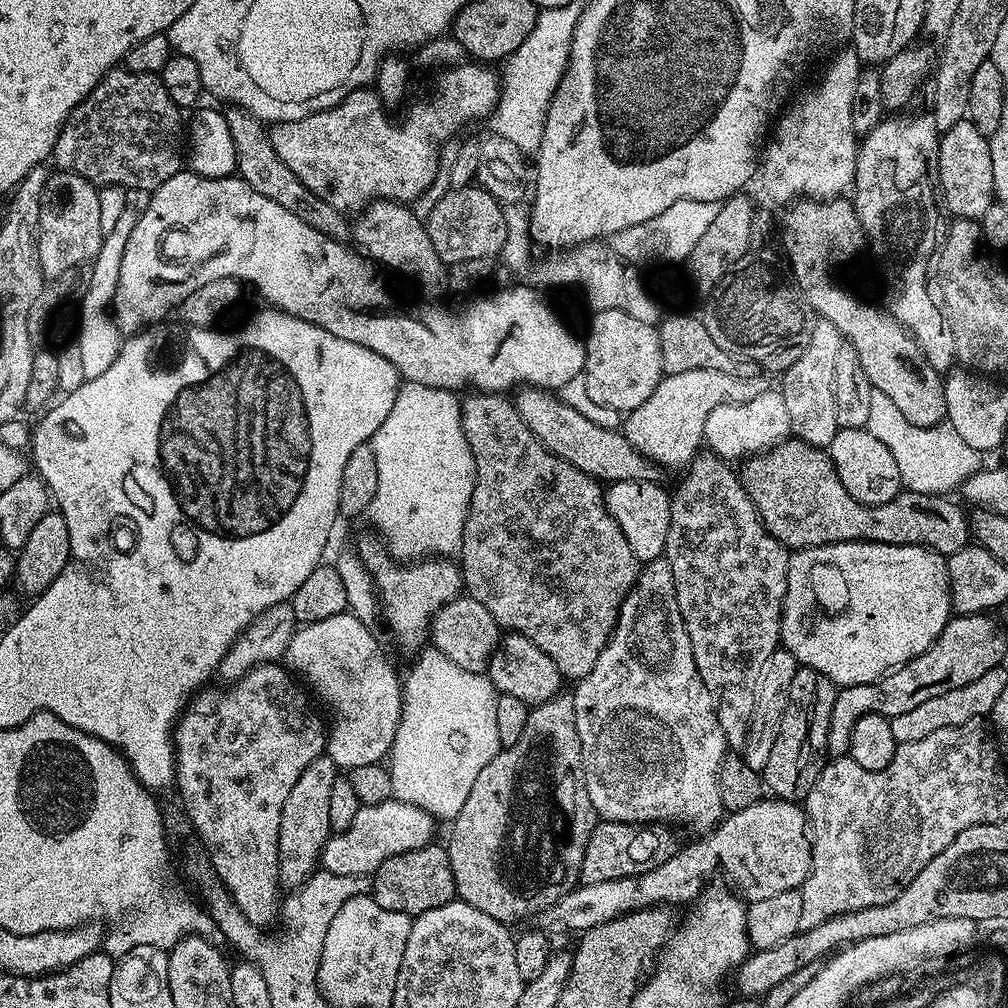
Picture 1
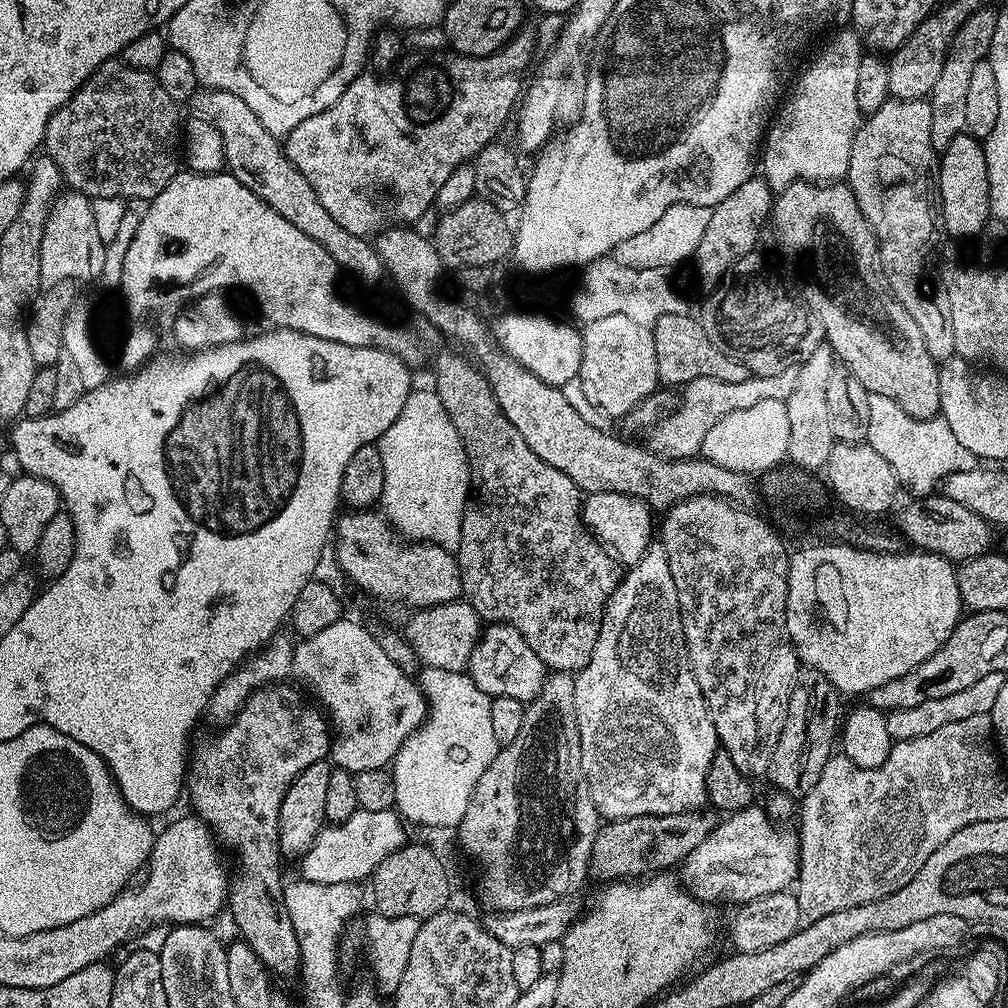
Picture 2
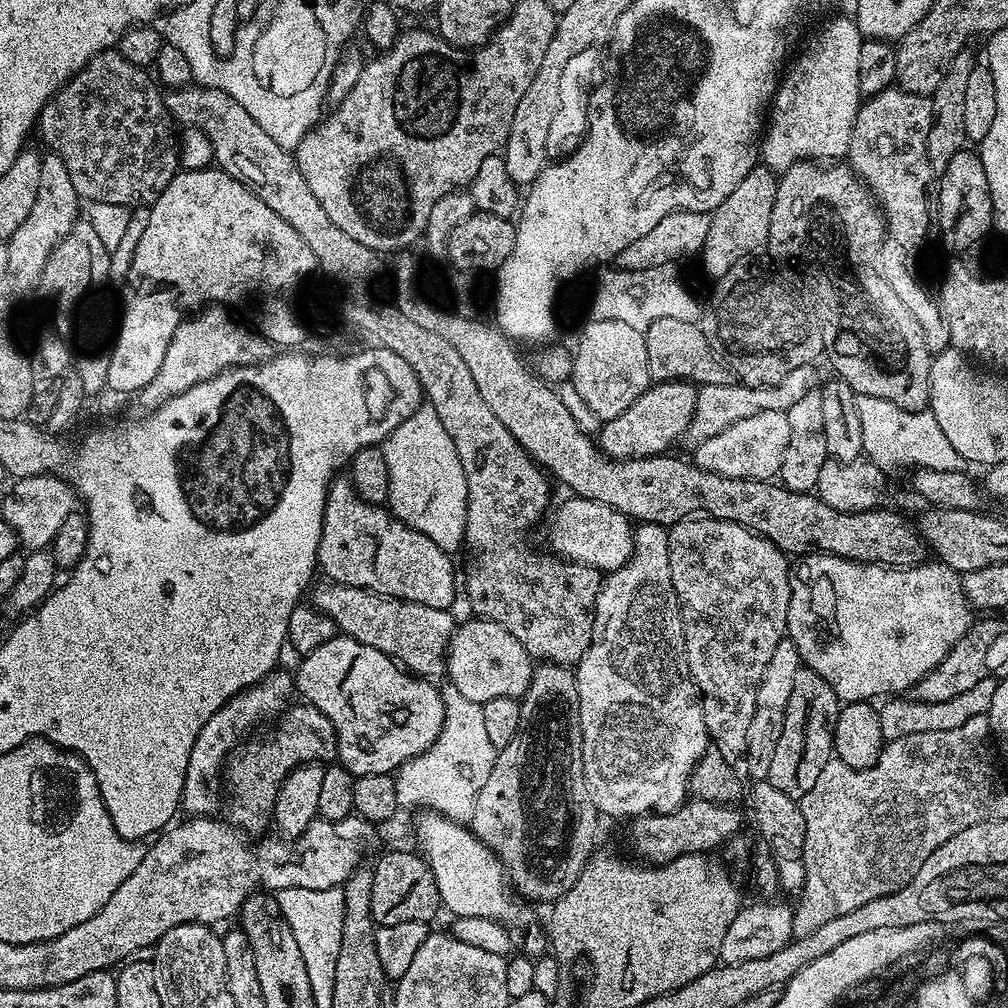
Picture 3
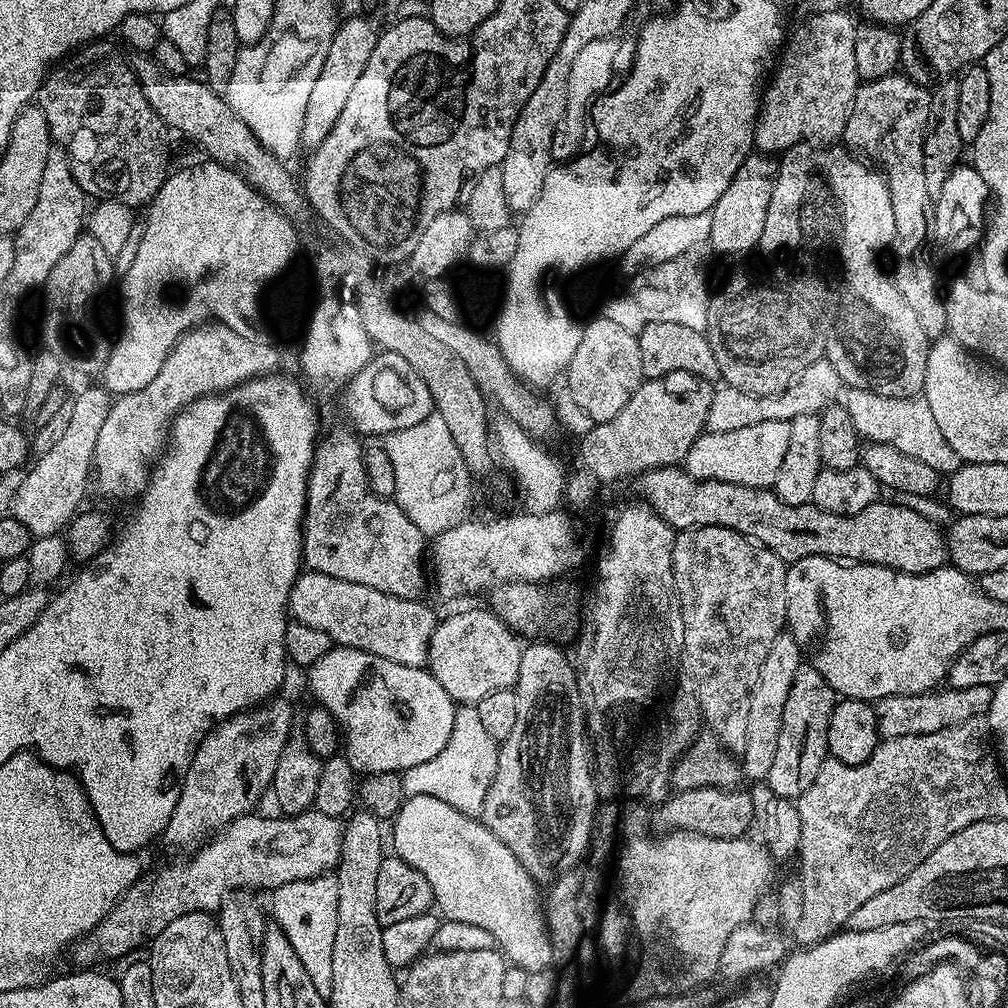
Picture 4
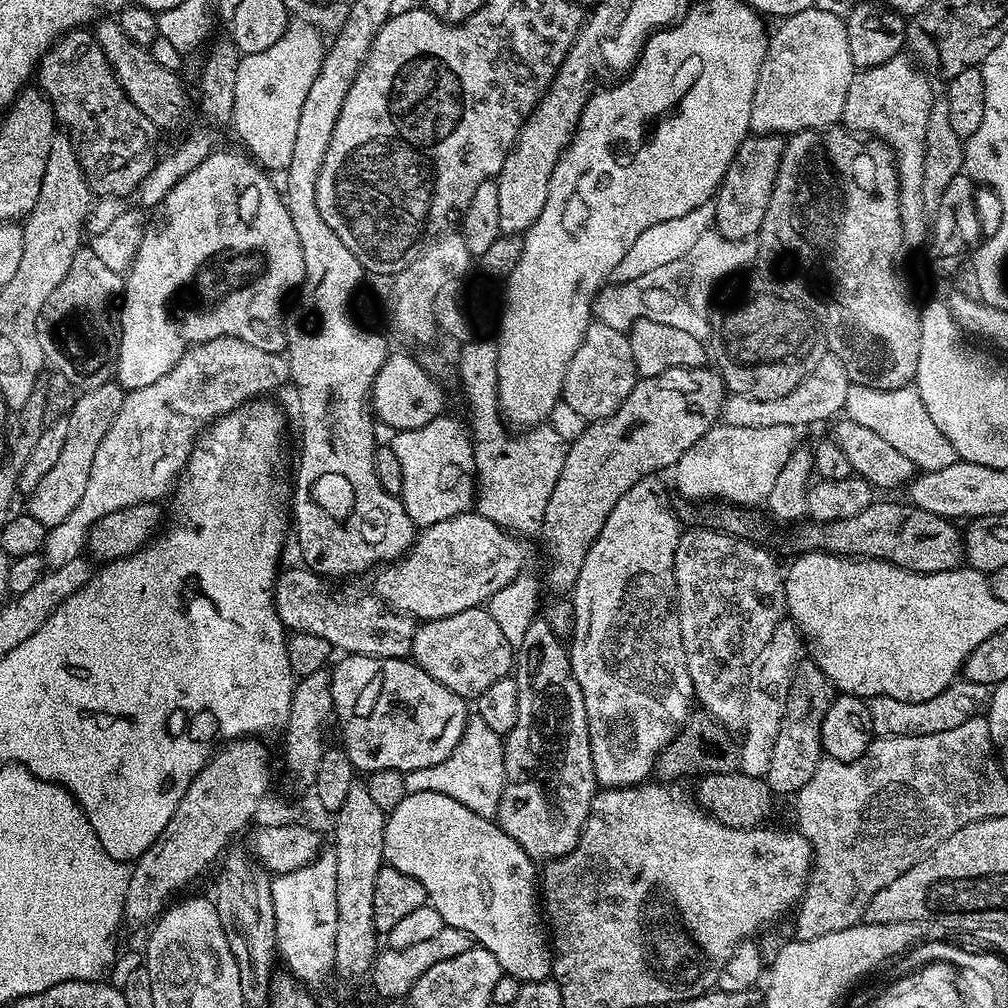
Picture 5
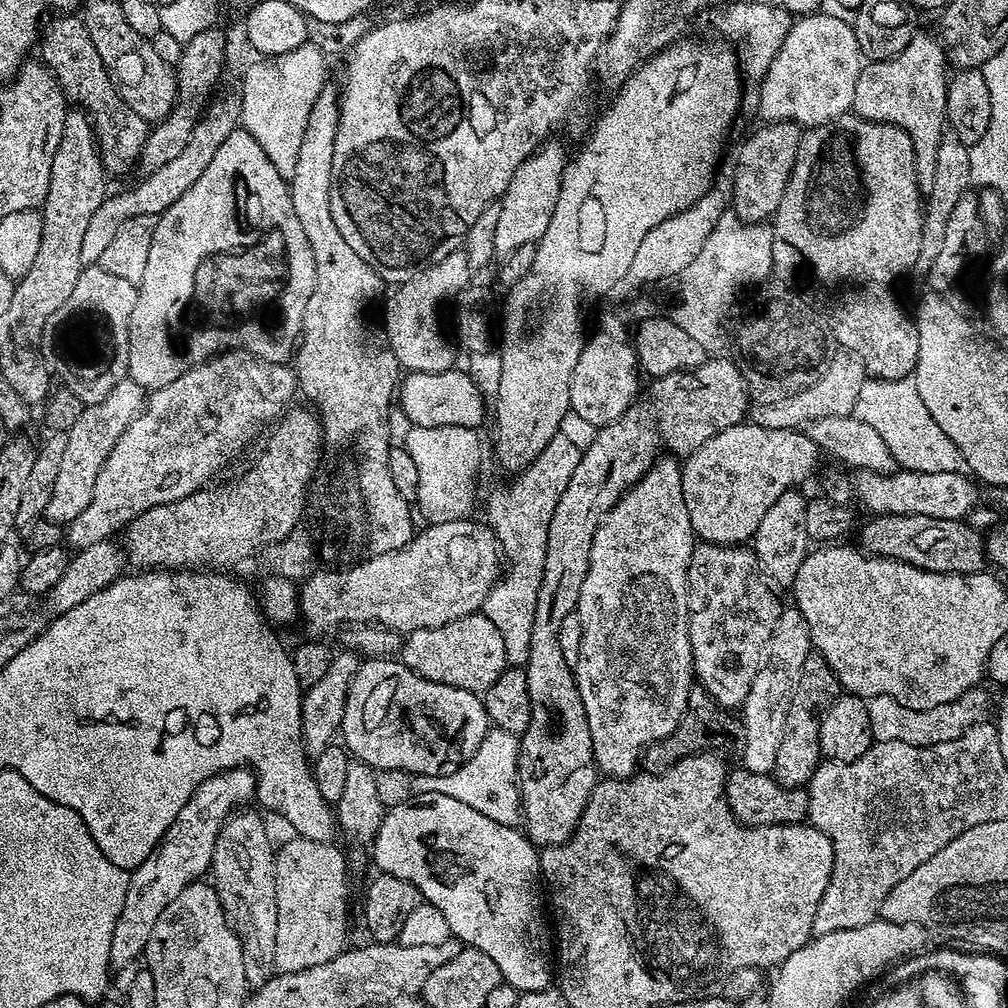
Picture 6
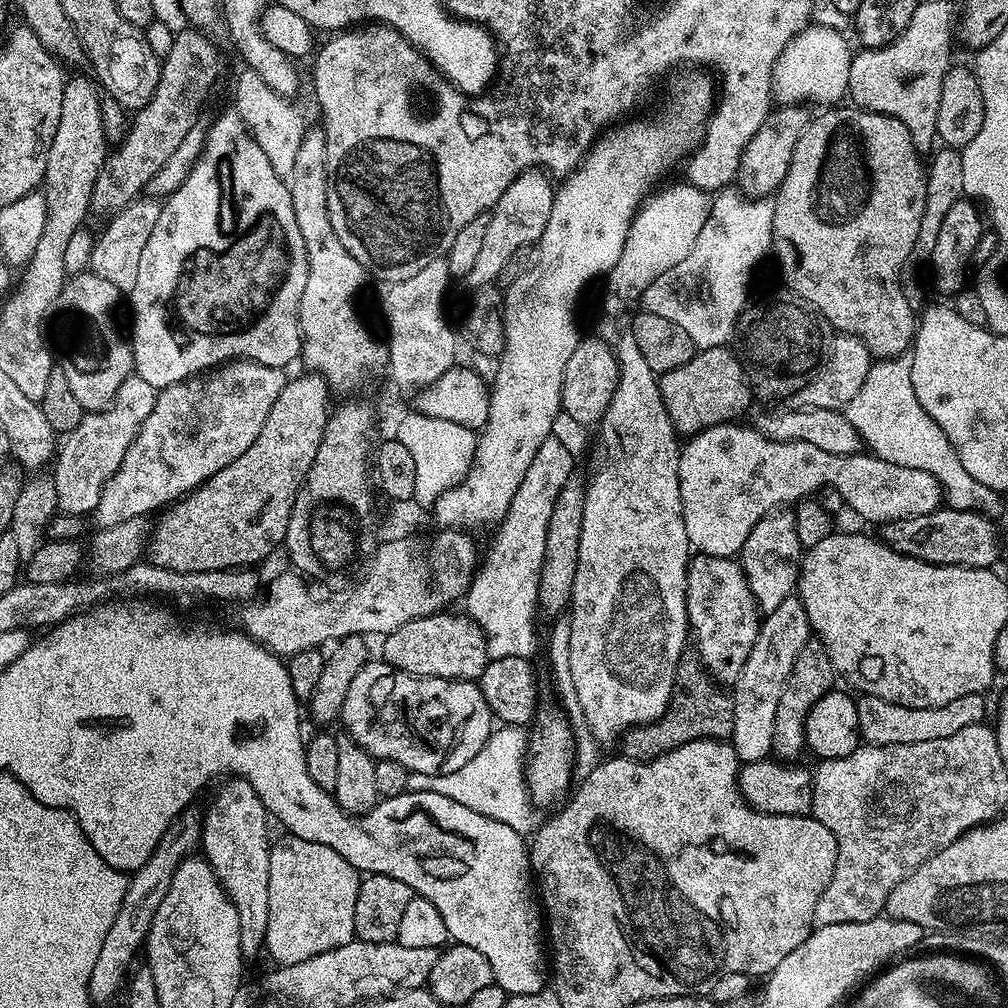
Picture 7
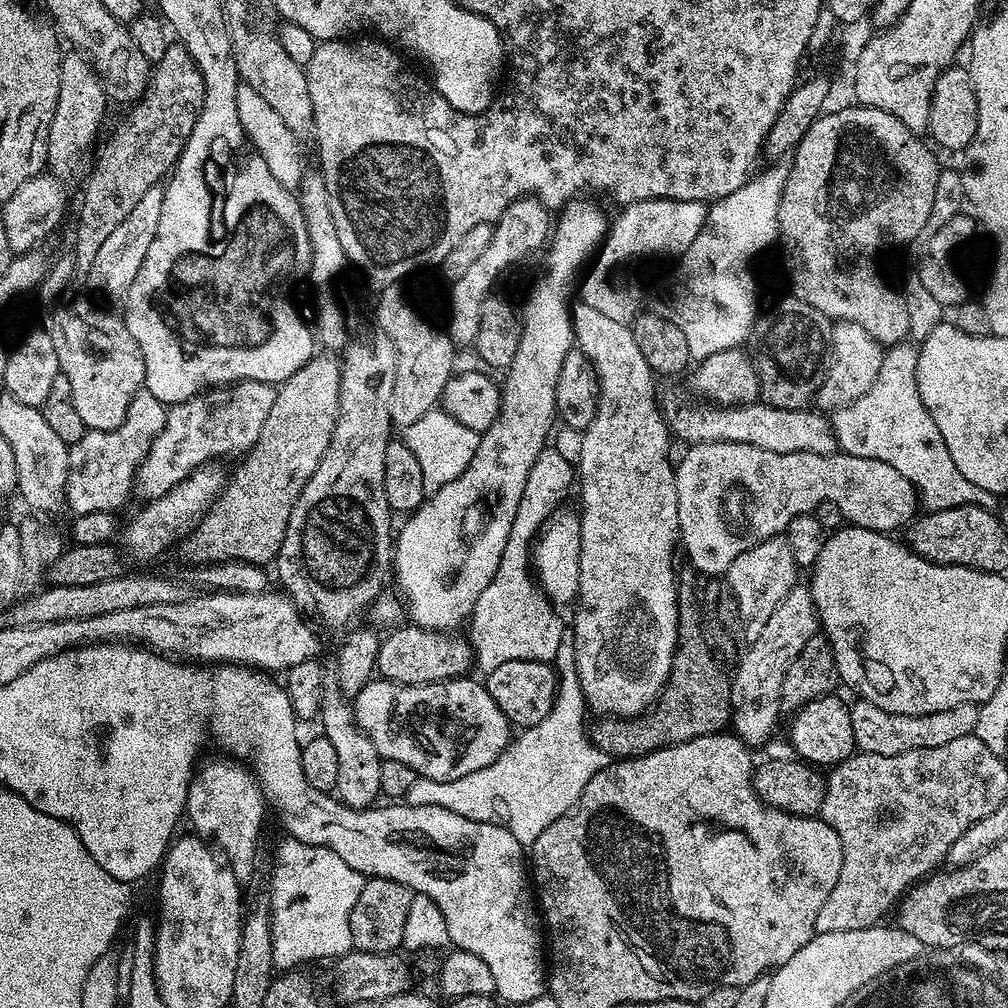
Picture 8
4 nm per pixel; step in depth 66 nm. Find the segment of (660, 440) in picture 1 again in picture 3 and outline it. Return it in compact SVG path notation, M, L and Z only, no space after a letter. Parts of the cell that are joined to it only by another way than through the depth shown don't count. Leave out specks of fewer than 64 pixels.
M812 364L798 366L798 370L790 370L782 382L774 386L758 386L752 388L749 384L735 383L726 386L703 385L698 391L698 402L694 410L694 418L690 418L690 426L682 437L683 443L695 446L706 442L706 438L714 438L714 434L722 434L726 426L734 426L734 422L742 422L742 418L751 418L754 414L762 414L766 410L787 412L794 402L805 399L808 392L816 384L816 372Z

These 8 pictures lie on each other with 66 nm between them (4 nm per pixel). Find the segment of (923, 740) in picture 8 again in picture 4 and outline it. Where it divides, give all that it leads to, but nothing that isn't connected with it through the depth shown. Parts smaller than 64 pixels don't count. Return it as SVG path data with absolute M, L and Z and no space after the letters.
M990 684L965 688L944 686L939 690L924 692L920 696L887 696L874 704L878 730L883 739L889 740L914 734L934 734L934 730L958 726L969 718L987 716L992 701L992 689L993 685Z

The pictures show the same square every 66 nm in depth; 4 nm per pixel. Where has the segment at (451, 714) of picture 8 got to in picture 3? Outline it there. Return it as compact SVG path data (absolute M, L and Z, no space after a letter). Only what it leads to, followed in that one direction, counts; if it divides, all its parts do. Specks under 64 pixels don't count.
M337 634L332 636L326 642L322 642L320 646L313 652L307 653L303 657L304 660L300 664L300 669L295 669L294 684L304 695L303 699L307 703L313 704L318 710L322 710L322 714L326 714L326 718L330 718L330 722L334 722L334 730L336 731L336 741L338 742L338 750L336 751L339 763L344 765L347 772L359 774L361 772L390 772L395 773L401 764L405 764L411 756L420 756L427 750L431 744L438 738L438 734L442 730L442 722L444 721L444 698L441 689L435 688L433 681L428 678L421 678L411 671L405 670L392 657L386 655L382 650L374 650L374 646L363 644L354 639L353 636Z

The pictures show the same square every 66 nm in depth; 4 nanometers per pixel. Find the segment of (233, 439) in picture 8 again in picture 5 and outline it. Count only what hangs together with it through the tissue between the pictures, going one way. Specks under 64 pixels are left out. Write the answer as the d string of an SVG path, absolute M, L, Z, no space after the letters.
M223 336L189 348L188 353L171 370L158 378L158 382L131 389L125 395L110 430L106 430L106 438L98 442L98 450L94 453L94 466L90 466L90 481L94 486L85 490L78 506L74 506L74 510L70 510L70 514L66 514L62 522L48 529L42 549L45 565L54 569L66 566L66 562L74 562L74 558L78 558L85 551L90 530L98 521L106 518L106 514L126 510L135 504L163 501L163 496L173 491L184 467L188 465L200 433L212 421L250 400L272 394L268 392L287 385L290 379L287 355L268 352L233 336Z

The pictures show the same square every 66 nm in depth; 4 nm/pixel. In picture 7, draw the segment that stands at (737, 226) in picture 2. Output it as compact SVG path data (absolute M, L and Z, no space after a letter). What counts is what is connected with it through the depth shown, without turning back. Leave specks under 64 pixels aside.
M779 105L769 113L766 122L758 128L758 133L747 143L739 160L735 181L743 195L752 199L765 199L780 188L786 171L789 170L794 146L809 122L810 114L807 112L809 111L803 105Z

